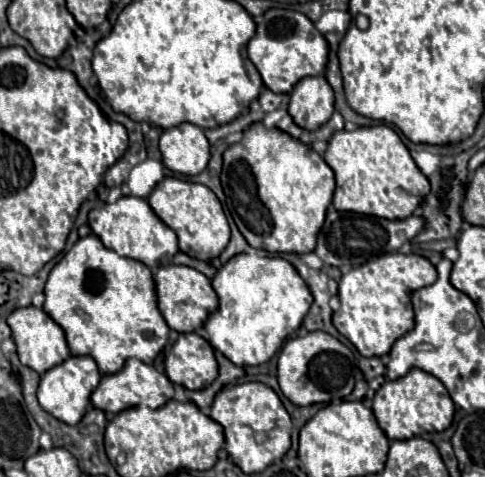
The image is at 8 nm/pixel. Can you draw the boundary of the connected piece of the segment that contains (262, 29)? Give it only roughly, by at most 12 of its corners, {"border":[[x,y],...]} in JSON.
{"border":[[270,9],[248,59],[270,91],[324,75],[328,41],[306,15]]}

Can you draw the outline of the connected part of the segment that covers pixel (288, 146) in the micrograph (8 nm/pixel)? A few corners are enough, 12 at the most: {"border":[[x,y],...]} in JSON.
{"border":[[254,123],[220,175],[244,239],[310,253],[334,173]]}

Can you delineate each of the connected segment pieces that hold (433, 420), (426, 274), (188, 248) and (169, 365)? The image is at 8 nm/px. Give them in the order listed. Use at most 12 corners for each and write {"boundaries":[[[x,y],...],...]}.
{"boundaries":[[[412,369],[374,395],[386,437],[452,425],[454,403],[430,373]],[[386,253],[342,275],[334,327],[362,357],[414,329],[436,267]],[[166,177],[152,211],[180,251],[216,259],[230,241],[218,197],[202,183]],[[180,333],[164,363],[168,379],[204,389],[218,377],[214,349]]]}

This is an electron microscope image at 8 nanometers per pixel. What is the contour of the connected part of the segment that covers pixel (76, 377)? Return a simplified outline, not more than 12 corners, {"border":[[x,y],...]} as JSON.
{"border":[[92,357],[44,373],[38,401],[76,425],[102,375]]}

